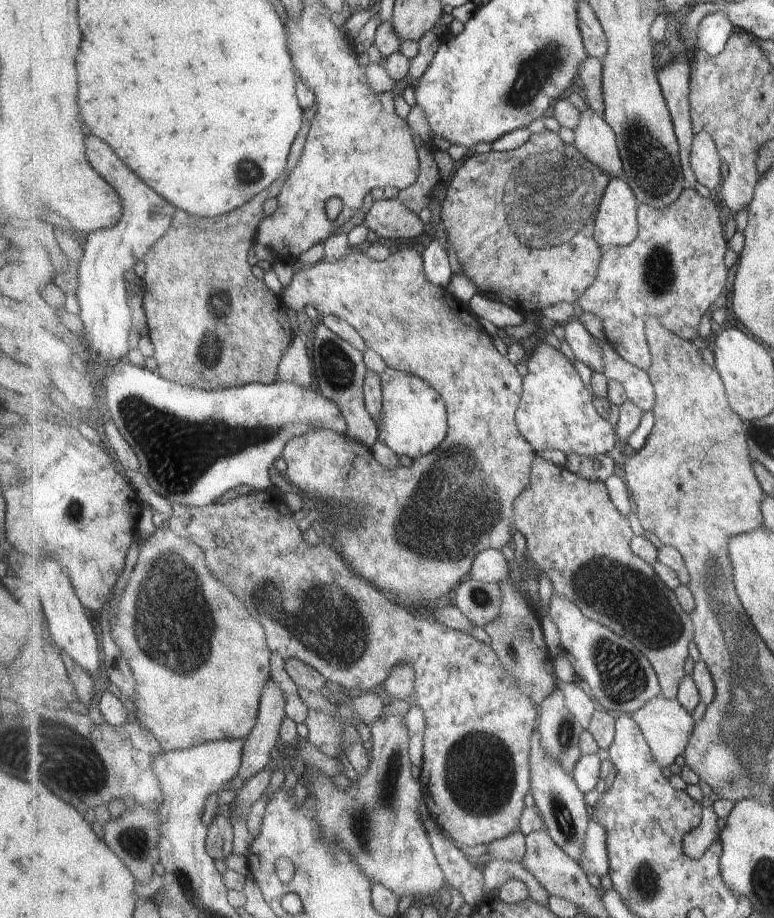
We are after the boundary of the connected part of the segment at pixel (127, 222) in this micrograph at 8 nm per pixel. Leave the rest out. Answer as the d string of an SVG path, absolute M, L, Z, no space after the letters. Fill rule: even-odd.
M89 136L87 138L87 158L99 174L114 186L122 198L121 220L110 229L98 230L87 235L84 257L77 265L80 285L77 296L80 317L84 322L82 344L88 353L83 364L87 380L98 393L102 393L103 377L111 364L127 359L129 352L129 331L132 329L133 313L130 298L125 288L125 272L133 270L139 260L144 260L151 247L161 240L171 228L178 208L139 178L107 142Z

